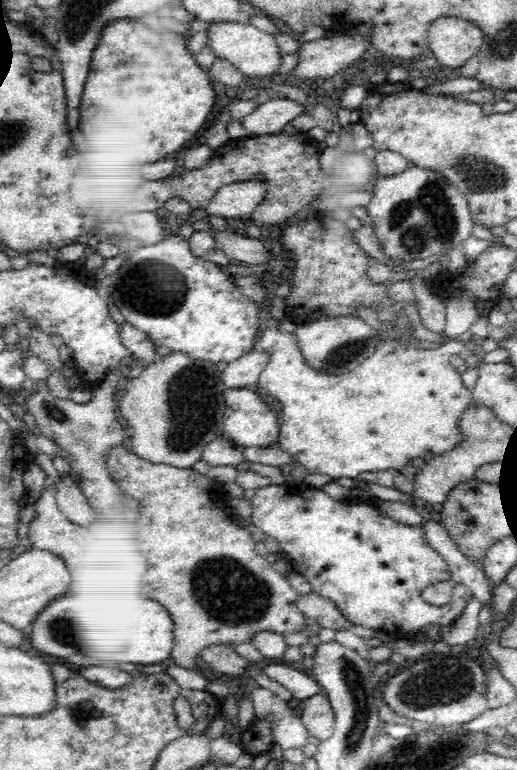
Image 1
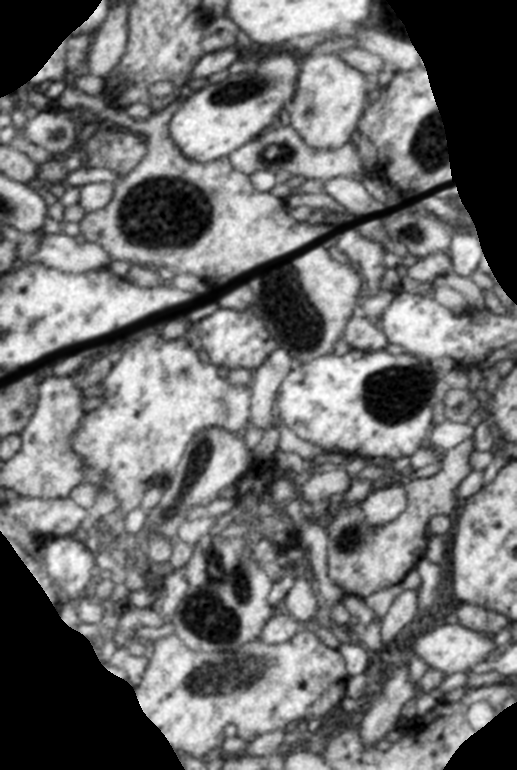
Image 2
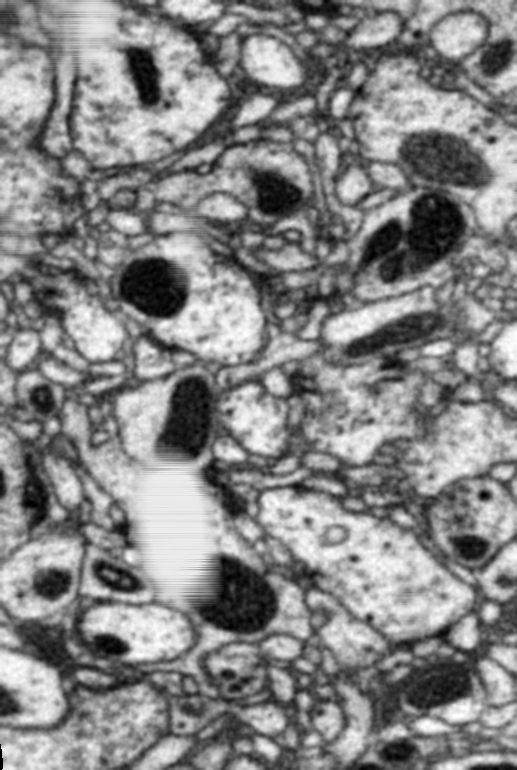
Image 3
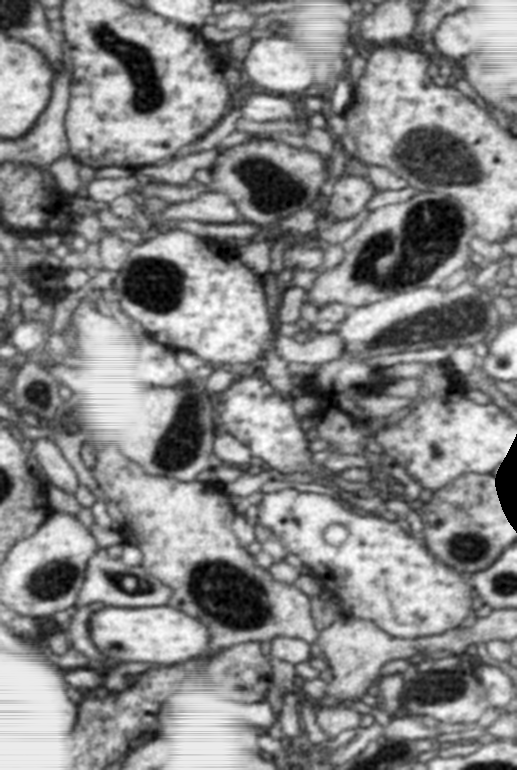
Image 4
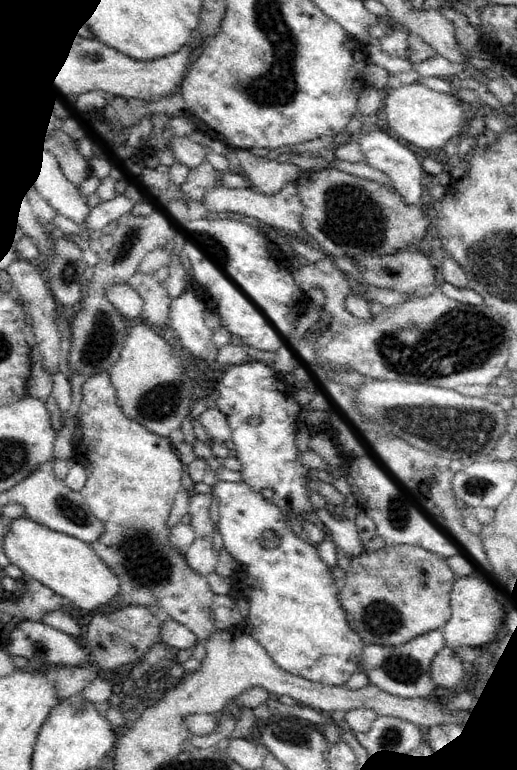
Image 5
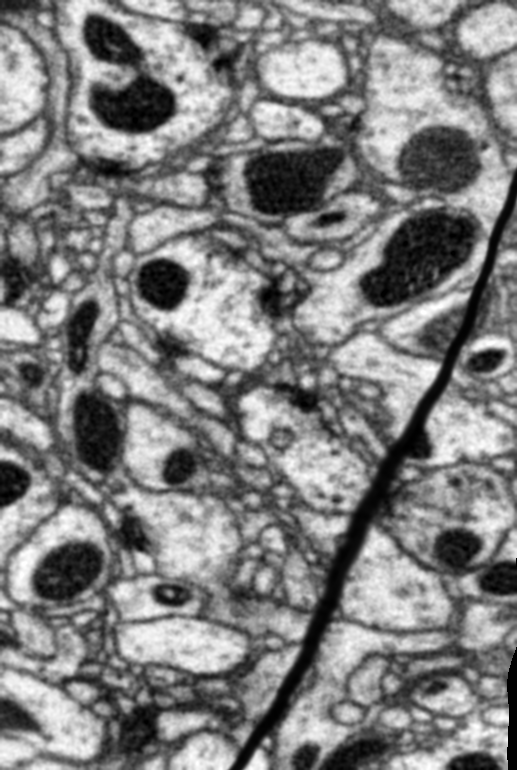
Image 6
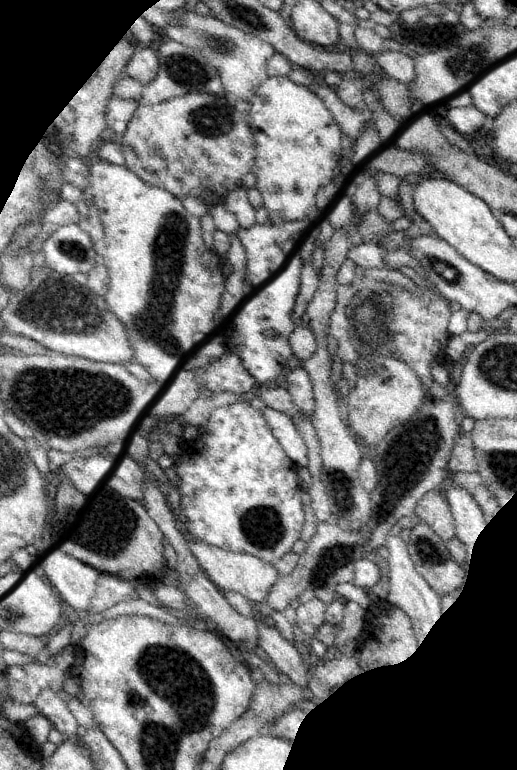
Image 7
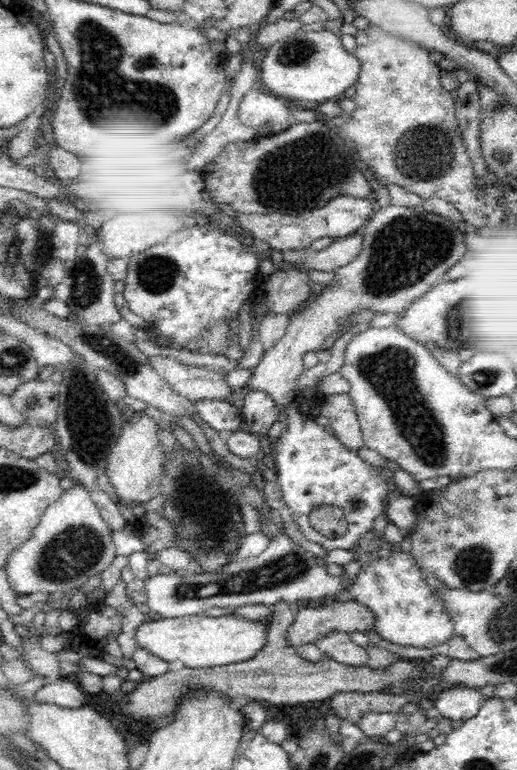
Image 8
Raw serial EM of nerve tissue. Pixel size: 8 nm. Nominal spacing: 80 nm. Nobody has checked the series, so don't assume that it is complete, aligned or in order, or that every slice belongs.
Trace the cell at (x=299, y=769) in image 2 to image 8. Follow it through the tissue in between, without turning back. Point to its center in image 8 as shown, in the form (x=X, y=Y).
(x=500, y=17)

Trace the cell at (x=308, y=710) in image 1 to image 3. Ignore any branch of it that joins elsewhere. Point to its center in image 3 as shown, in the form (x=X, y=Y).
(x=328, y=719)

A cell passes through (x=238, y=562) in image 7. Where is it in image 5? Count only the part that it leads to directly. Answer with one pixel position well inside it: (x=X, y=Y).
(x=283, y=212)

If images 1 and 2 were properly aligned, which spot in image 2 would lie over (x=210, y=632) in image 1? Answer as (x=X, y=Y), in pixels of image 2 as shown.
(x=155, y=166)

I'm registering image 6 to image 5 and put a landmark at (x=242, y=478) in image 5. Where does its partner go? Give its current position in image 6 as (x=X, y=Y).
(x=303, y=497)

